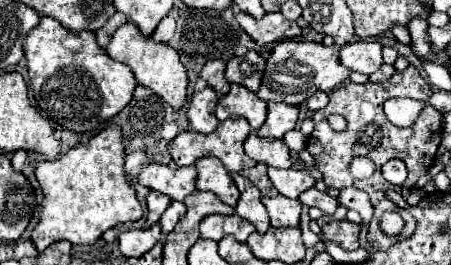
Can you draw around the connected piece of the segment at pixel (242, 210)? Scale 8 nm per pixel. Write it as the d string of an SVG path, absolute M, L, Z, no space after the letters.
M232 173L232 179L240 189L240 201L236 205L236 213L240 217L248 219L250 223L254 223L258 233L268 231L270 229L270 219L266 215L266 209L260 203L260 191L248 179L244 179L238 173Z

